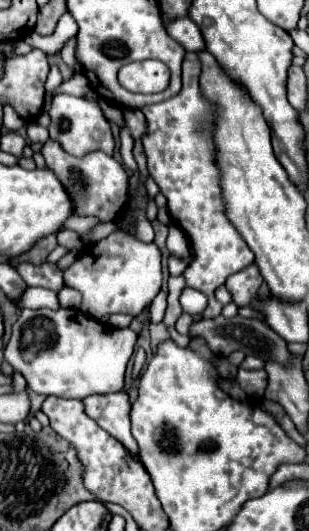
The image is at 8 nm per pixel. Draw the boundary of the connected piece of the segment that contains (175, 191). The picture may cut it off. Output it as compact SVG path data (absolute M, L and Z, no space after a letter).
M187 52L182 64L182 88L181 92L165 102L141 108L147 124L149 124L149 134L143 138L143 148L147 156L147 168L155 184L159 186L161 194L167 198L167 208L171 220L185 230L185 234L191 240L191 246L195 250L195 260L185 268L183 278L187 286L197 288L205 292L208 296L208 305L202 314L203 318L215 318L221 314L223 306L215 299L215 288L225 284L227 276L243 270L253 262L253 252L245 244L245 240L239 236L239 232L231 226L231 222L223 214L223 200L221 200L221 188L219 188L219 170L215 166L215 146L211 144L211 112L213 106L201 96L199 92L199 72L201 64L194 52Z

